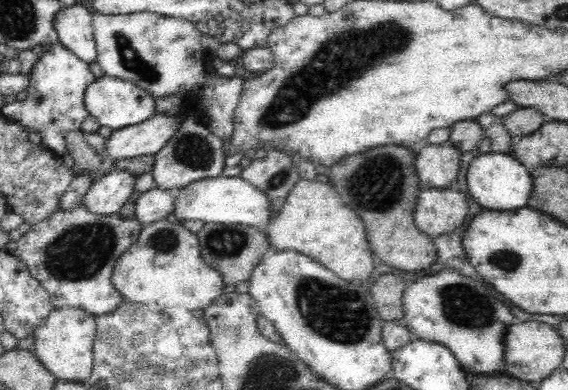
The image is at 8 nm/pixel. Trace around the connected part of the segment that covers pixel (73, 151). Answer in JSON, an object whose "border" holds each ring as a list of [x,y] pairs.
{"border":[[[72,131],[65,134],[67,143],[67,153],[75,160],[75,169],[84,171],[92,182],[101,179],[103,175],[107,175],[111,166],[103,163],[102,156],[95,151],[84,139],[81,131]]]}

